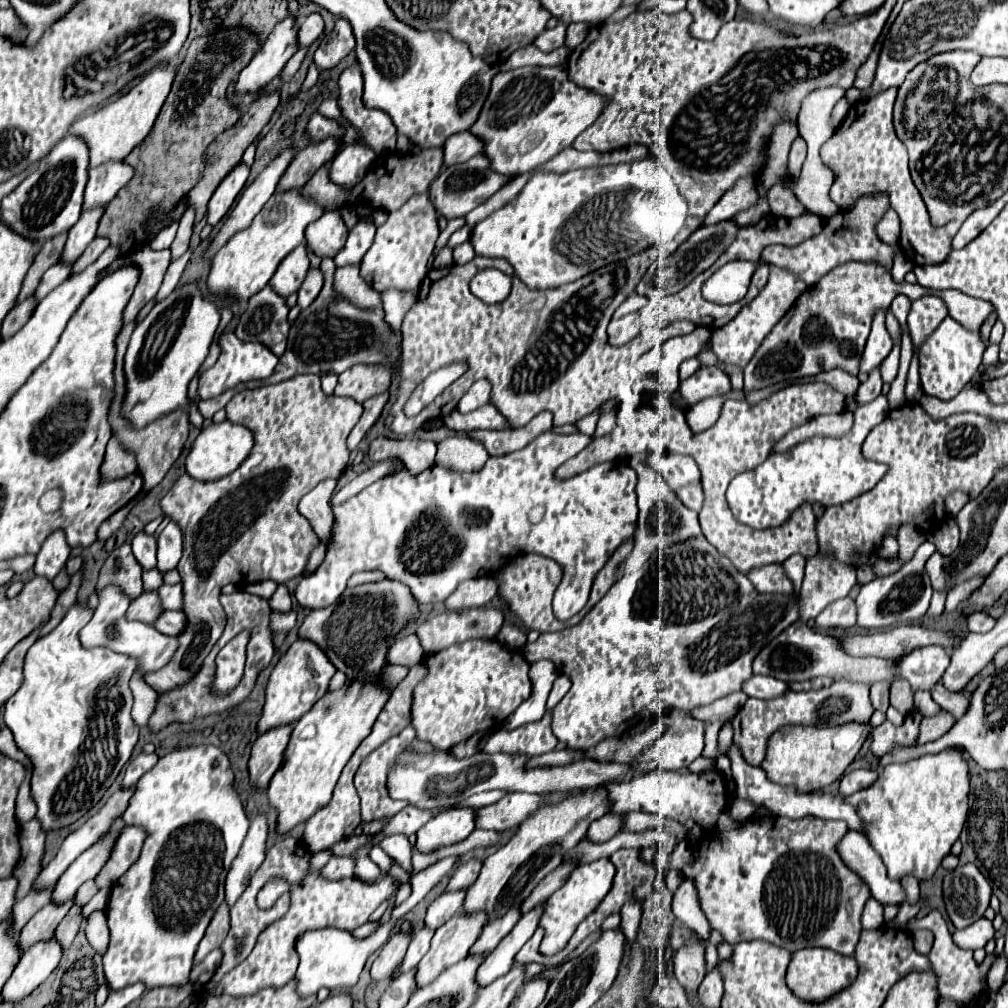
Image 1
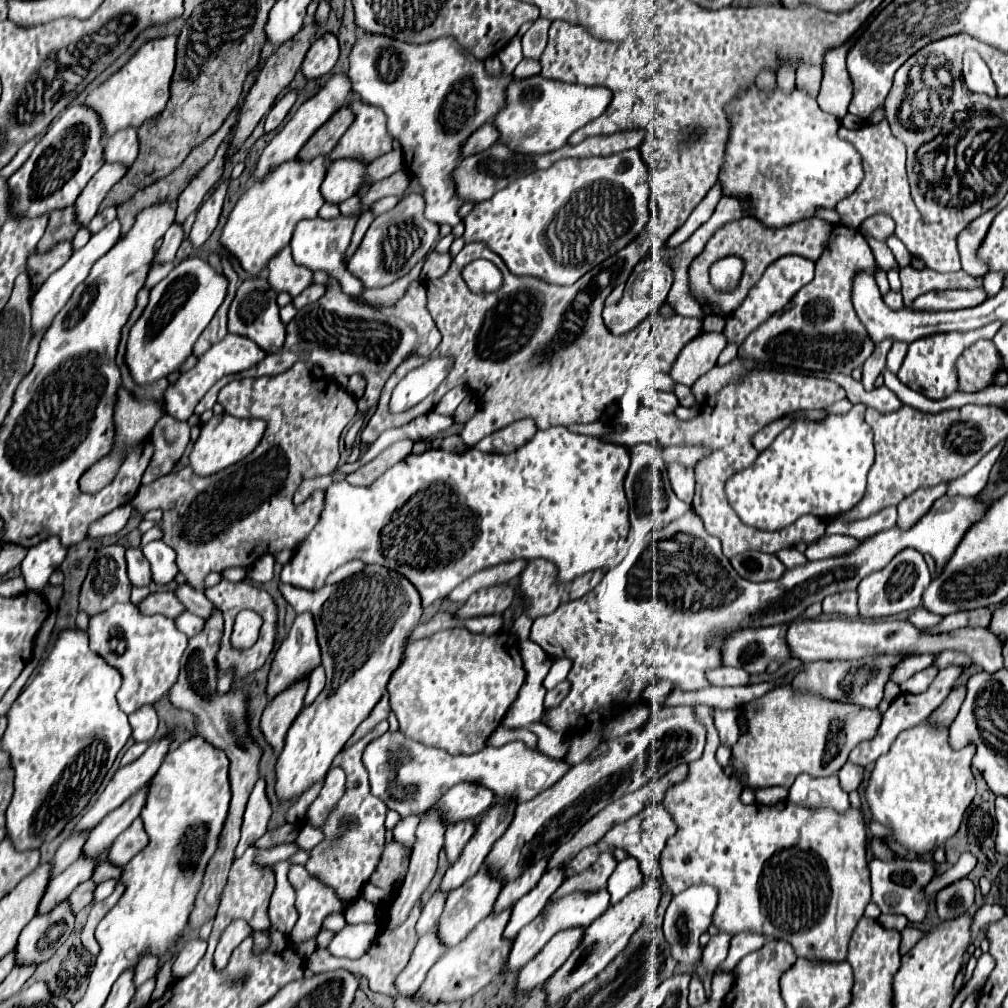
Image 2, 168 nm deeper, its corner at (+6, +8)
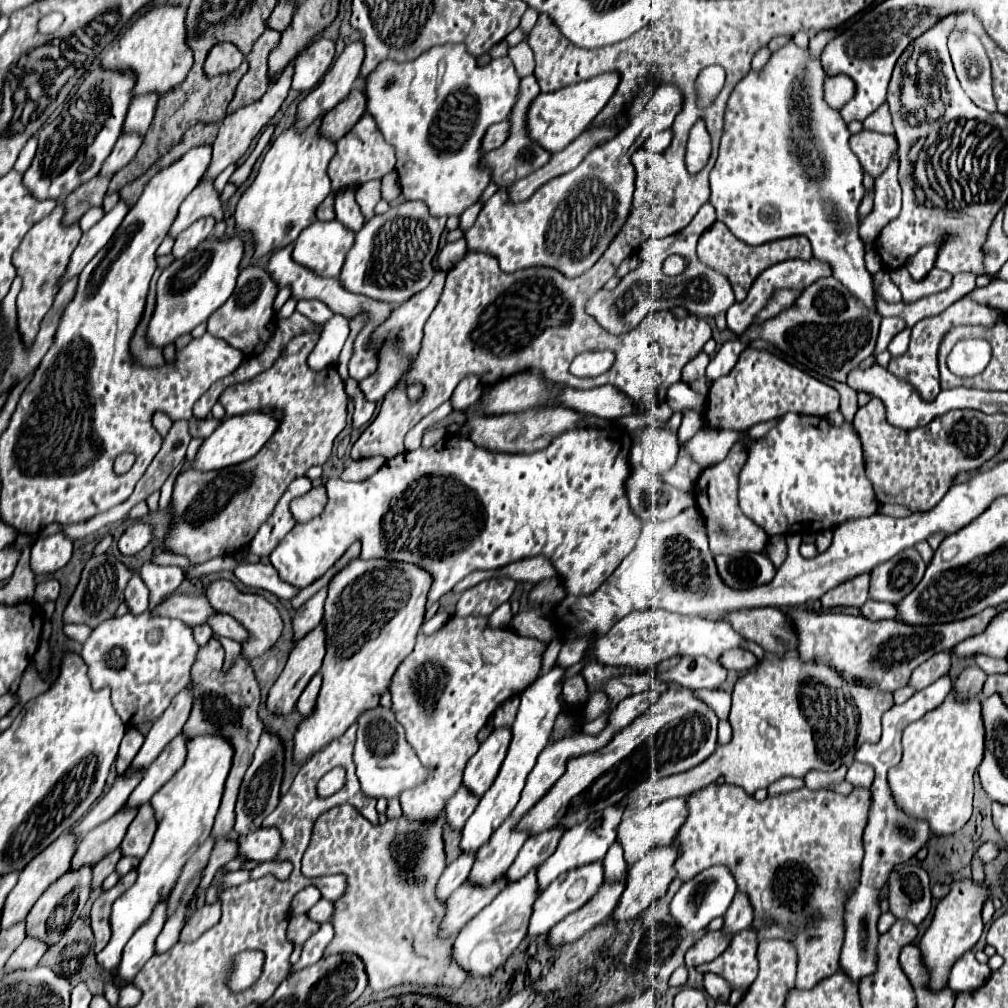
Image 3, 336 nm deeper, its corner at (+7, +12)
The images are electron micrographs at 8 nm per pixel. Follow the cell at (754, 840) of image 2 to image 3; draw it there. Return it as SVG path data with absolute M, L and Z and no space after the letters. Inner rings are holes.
M710 784L698 792L694 792L688 800L688 808L690 808L690 818L684 822L684 826L680 828L680 832L676 834L676 840L680 844L680 858L676 860L674 868L678 870L678 878L682 882L686 880L692 880L698 872L714 866L714 864L724 864L732 870L734 878L736 878L736 884L738 884L738 890L740 892L746 892L750 896L750 902L752 902L752 908L754 908L754 914L760 916L760 918L768 918L768 914L772 916L772 920L778 920L780 926L808 926L808 930L800 932L792 942L794 946L798 948L798 974L796 974L796 988L798 990L810 990L814 988L822 978L828 978L832 974L838 972L838 958L840 958L840 948L842 948L842 932L844 932L844 926L842 926L842 910L844 910L844 902L848 900L848 892L850 888L858 882L858 870L860 870L860 862L862 862L862 856L864 856L864 848L862 848L862 832L866 828L866 820L868 820L868 808L870 808L870 790L866 788L854 788L848 796L842 796L842 794L836 794L836 792L830 792L830 790L808 790L808 788L802 788L802 790L794 790L794 792L786 792L786 794L778 794L778 796L768 796L766 800L758 802L754 800L754 796L746 794L742 788L738 786L730 786L730 784ZM808 904L812 904L810 912L808 912ZM816 914L822 914L820 920L814 920Z

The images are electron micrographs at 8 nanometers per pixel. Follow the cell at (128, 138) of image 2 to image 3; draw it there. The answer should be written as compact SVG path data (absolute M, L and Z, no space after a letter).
M146 94L142 98L134 98L134 102L130 104L126 122L124 122L124 132L146 134L152 118L154 118L158 100L160 100L160 94Z

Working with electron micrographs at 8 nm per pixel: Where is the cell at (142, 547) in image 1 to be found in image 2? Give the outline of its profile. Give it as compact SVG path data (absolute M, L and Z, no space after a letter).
M127 548L127 574L135 586L147 586L151 582L149 562L141 548Z

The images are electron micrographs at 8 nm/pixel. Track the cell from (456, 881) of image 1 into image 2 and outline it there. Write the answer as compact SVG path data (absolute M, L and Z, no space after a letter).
M473 820L467 822L457 822L453 826L447 826L445 830L445 854L449 860L449 866L453 866L459 860L459 854L463 852L463 846L471 840L471 836L475 834L475 826Z

